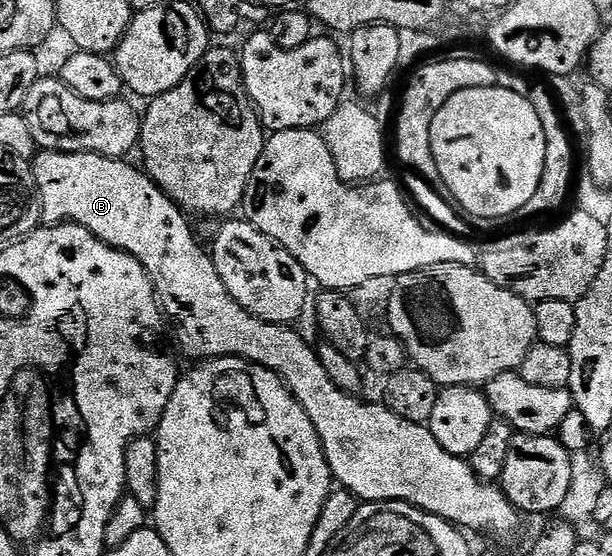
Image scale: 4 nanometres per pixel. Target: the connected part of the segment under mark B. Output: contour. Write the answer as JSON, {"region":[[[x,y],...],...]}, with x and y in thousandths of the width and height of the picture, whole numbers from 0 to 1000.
{"region":[[[77,270],[60,272],[56,286],[51,290],[52,311],[59,322],[59,349],[65,354],[65,379],[69,396],[74,405],[82,403],[109,403],[113,399],[134,406],[141,414],[147,414],[147,421],[158,424],[167,435],[173,435],[180,444],[199,450],[206,457],[212,457],[219,464],[225,464],[225,471],[232,471],[232,478],[242,489],[242,498],[248,504],[248,513],[255,523],[255,538],[260,540],[263,556],[276,577],[288,576],[288,583],[294,592],[289,594],[288,604],[294,610],[294,619],[301,624],[301,633],[307,640],[315,640],[320,651],[335,647],[351,647],[355,640],[387,640],[397,647],[410,647],[412,653],[428,658],[435,665],[441,665],[448,674],[456,676],[471,700],[477,703],[479,716],[493,730],[493,737],[500,737],[500,745],[513,759],[513,773],[520,773],[520,788],[529,804],[533,827],[542,847],[542,862],[557,879],[567,881],[582,890],[582,897],[590,903],[619,903],[624,899],[654,899],[658,906],[673,906],[678,914],[688,914],[693,921],[709,924],[716,932],[732,935],[745,944],[753,953],[771,957],[792,957],[797,964],[830,964],[850,942],[853,933],[851,923],[830,901],[830,890],[824,885],[822,876],[812,874],[809,869],[799,867],[796,862],[786,860],[771,842],[770,833],[760,822],[743,820],[735,817],[719,800],[716,788],[709,788],[709,781],[691,763],[678,763],[676,759],[663,759],[657,752],[650,752],[650,745],[644,745],[637,736],[629,734],[626,725],[600,727],[595,719],[587,719],[587,710],[560,705],[552,694],[546,694],[546,687],[539,680],[539,673],[533,673],[533,658],[526,658],[523,642],[515,624],[508,626],[493,606],[482,595],[482,588],[467,583],[435,583],[423,576],[418,568],[410,568],[395,550],[389,550],[389,543],[382,543],[382,536],[369,522],[369,514],[363,507],[363,500],[356,493],[356,486],[350,478],[342,448],[333,446],[320,433],[320,424],[314,419],[314,410],[307,405],[309,390],[301,376],[294,374],[268,344],[258,336],[253,327],[242,318],[242,311],[222,302],[216,295],[208,295],[211,290],[203,284],[186,281],[168,281],[158,273],[80,273]]]}

